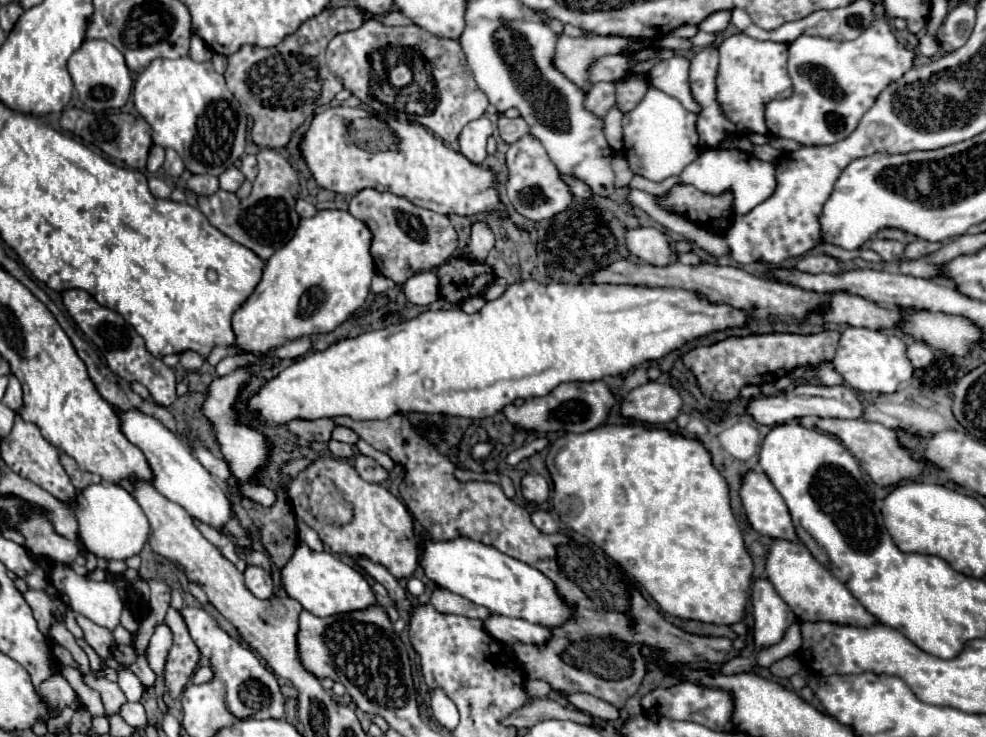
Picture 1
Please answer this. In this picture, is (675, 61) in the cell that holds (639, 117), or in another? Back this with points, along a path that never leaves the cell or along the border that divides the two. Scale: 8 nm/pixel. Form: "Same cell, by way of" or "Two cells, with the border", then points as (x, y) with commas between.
Two cells, with the border (650, 86), (673, 96), (686, 110), (695, 112), (697, 115)

